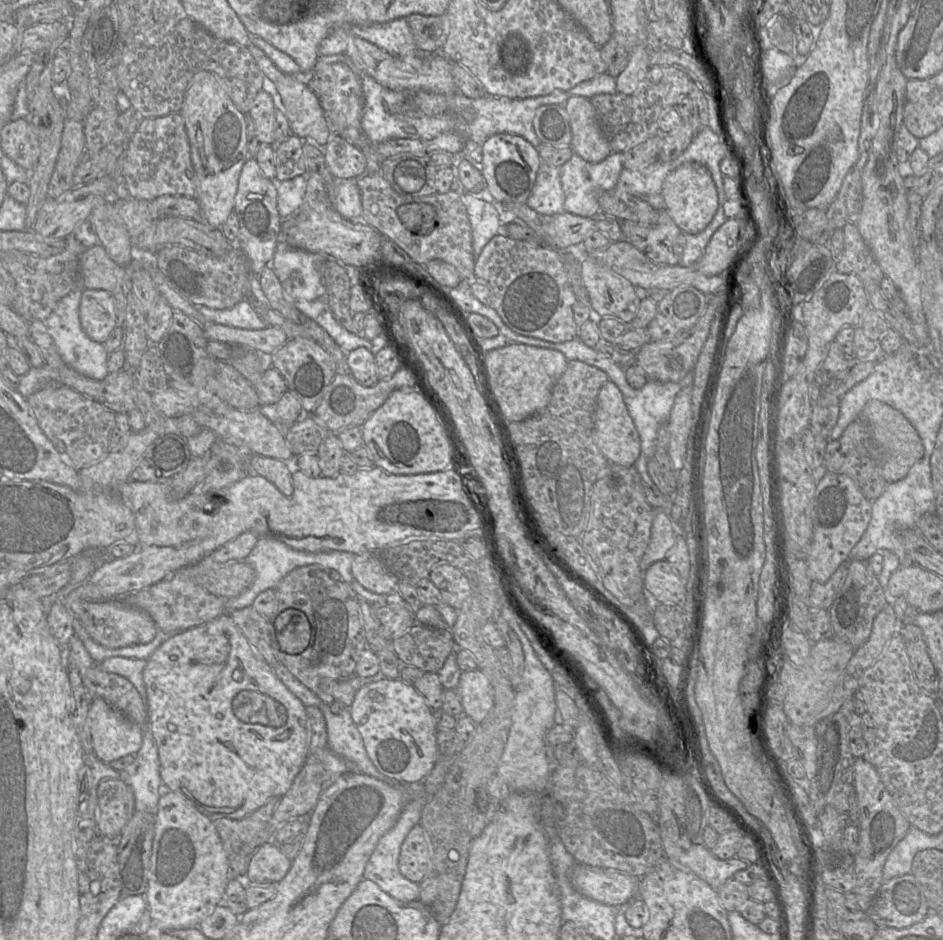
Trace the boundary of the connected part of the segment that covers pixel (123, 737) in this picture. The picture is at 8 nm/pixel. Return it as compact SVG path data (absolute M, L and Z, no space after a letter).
M94 697L88 711L93 752L110 763L125 755L135 755L143 739L143 728L132 722L104 699Z

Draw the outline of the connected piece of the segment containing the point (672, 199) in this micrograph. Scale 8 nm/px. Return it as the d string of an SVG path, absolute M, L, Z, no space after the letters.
M686 163L668 174L661 195L665 211L683 233L698 234L712 221L718 206L717 189L709 171L696 163Z

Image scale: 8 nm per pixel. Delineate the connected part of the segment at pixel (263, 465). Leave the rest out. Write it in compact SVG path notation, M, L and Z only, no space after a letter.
M250 454L247 468L252 472L264 476L271 481L284 495L293 493L292 472L299 470L296 465L296 456L286 461L263 455Z

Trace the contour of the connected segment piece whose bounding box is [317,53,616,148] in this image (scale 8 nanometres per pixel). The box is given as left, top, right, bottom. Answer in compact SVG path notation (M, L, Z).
M344 53L319 55L317 63L347 63L361 76L364 95L364 108L361 128L373 143L390 139L431 139L445 132L458 132L466 139L466 148L482 144L489 136L496 133L519 135L538 148L540 142L533 128L536 109L541 105L564 104L571 96L591 99L597 94L616 92L616 77L607 73L583 81L570 90L555 90L544 96L512 99L504 96L486 95L481 98L469 98L462 93L436 94L424 90L415 92L392 91L380 85L368 74L360 73Z

